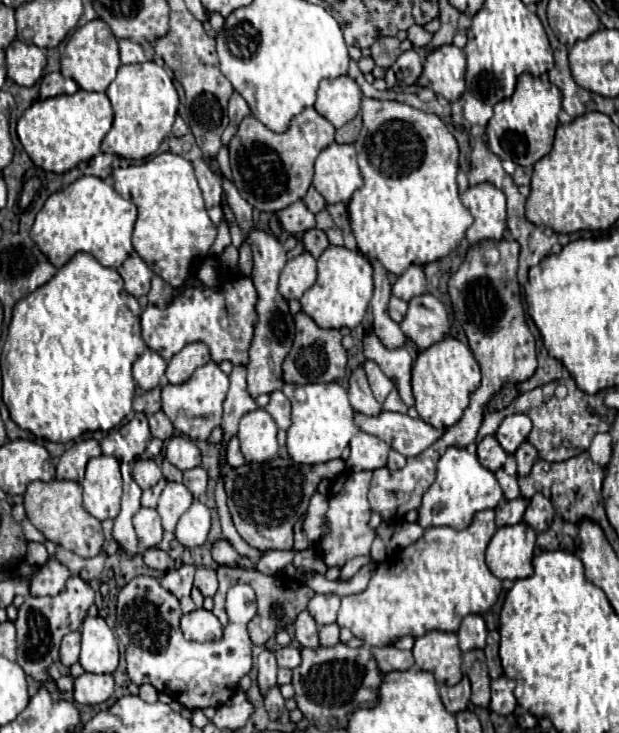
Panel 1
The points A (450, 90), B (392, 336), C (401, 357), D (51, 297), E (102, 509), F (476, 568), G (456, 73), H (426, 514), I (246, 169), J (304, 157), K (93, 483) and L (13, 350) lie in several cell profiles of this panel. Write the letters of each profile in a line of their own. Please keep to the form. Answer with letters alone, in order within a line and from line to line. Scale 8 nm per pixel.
A G
B
C
D L
E K
F
H
I J

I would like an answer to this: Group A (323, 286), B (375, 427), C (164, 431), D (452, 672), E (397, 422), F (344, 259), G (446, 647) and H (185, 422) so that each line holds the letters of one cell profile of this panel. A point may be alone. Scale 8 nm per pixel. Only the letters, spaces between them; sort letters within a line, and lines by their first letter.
A F
B E
C
D G
H

